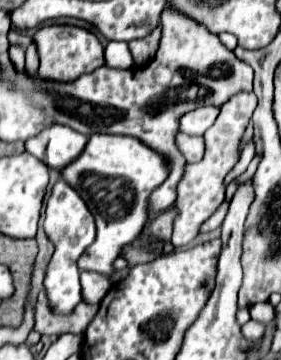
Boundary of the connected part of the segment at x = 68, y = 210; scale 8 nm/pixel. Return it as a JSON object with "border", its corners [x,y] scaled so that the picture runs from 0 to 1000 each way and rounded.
{"border":[[[210,500],[210,511],[189,517],[181,544],[167,556],[160,594],[167,594],[160,622],[153,622],[160,650],[196,683],[189,717],[181,717],[167,761],[160,761],[167,828],[174,828],[181,856],[203,872],[238,872],[295,833],[281,772],[285,753],[274,733],[267,733],[267,722],[338,667],[338,611],[331,611],[331,594],[310,578],[310,567],[288,556],[288,544],[231,500]]]}

